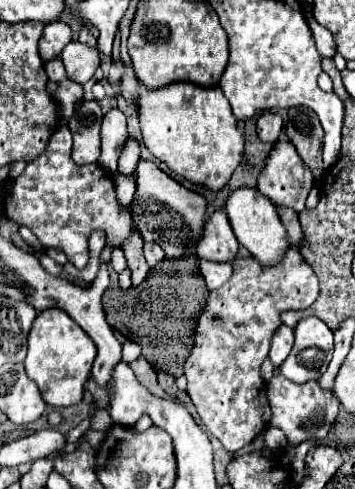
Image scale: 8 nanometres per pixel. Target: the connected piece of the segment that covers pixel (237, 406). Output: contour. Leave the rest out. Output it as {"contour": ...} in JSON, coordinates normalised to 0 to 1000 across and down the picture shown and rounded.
{"contour":[[[828,503],[806,507],[783,544],[738,548],[732,536],[710,524],[665,528],[654,544],[659,556],[648,573],[614,593],[592,597],[575,634],[541,667],[546,708],[518,744],[518,765],[530,777],[530,806],[541,814],[541,826],[552,830],[586,883],[597,883],[642,924],[670,924],[676,916],[699,912],[766,855],[766,838],[749,814],[749,785],[732,769],[732,744],[755,728],[761,699],[794,663],[789,642],[800,634],[868,630],[896,609],[896,569],[885,552],[873,552],[873,544],[856,536],[845,511]]]}

